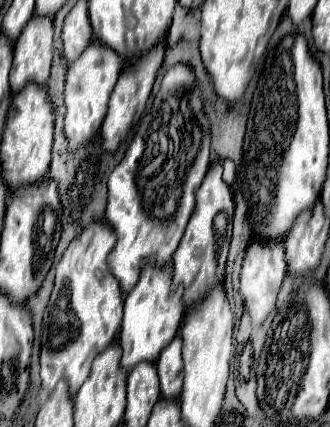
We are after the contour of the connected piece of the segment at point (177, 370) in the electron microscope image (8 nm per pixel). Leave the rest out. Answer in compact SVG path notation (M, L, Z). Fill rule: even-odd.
M177 335L169 347L165 347L157 359L157 371L161 381L161 395L165 399L177 399L183 385L183 361L181 361L183 341Z

